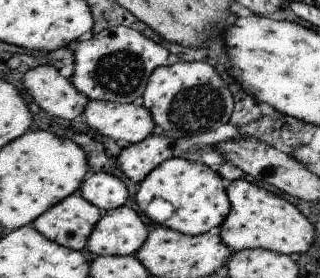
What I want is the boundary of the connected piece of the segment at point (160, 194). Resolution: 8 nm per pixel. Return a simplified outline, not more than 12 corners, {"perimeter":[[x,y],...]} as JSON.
{"perimeter":[[167,159],[135,202],[154,224],[191,236],[232,209],[221,175]]}

